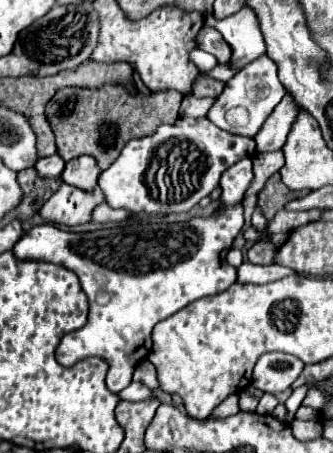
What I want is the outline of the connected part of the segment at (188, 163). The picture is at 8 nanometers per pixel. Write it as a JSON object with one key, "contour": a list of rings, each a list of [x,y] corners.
{"contour":[[[179,117],[173,125],[161,125],[153,135],[133,139],[125,145],[121,155],[109,169],[99,175],[99,187],[105,195],[105,203],[115,209],[125,209],[133,213],[183,213],[195,207],[203,197],[207,197],[221,179],[221,173],[241,161],[243,157],[255,155],[255,141],[249,137],[231,135],[207,117]]]}

